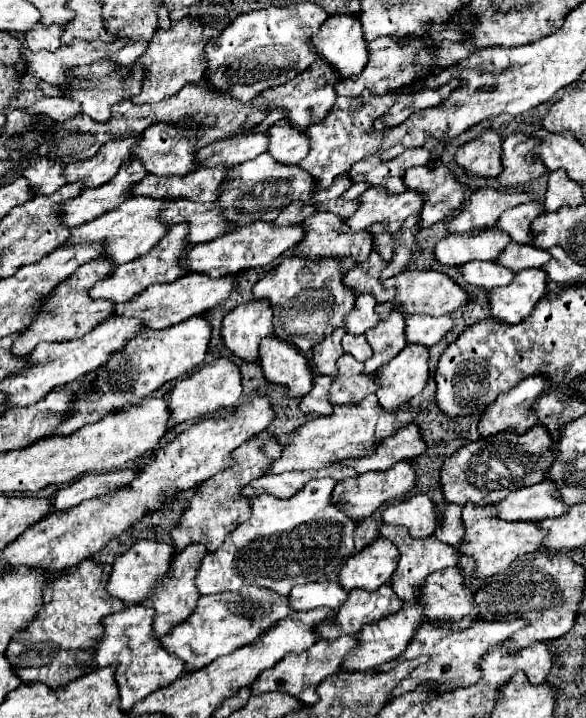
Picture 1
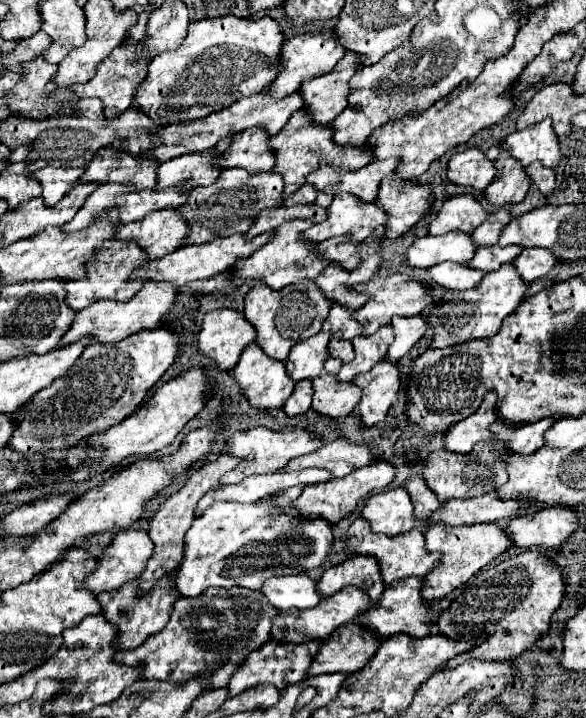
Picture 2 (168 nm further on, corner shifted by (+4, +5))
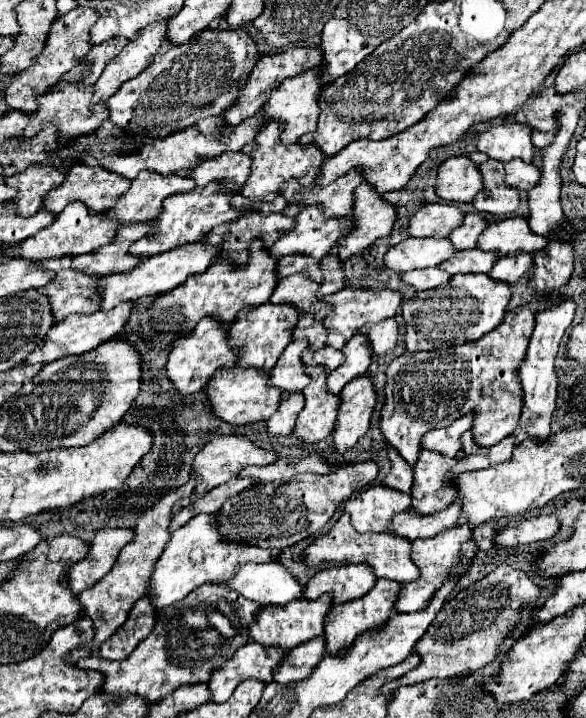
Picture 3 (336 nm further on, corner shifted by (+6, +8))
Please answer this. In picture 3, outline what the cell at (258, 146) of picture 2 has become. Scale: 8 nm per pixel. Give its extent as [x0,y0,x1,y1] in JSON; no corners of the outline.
[189,151,249,191]

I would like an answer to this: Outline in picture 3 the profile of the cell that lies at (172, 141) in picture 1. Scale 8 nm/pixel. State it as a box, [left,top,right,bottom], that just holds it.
[43,167,129,215]

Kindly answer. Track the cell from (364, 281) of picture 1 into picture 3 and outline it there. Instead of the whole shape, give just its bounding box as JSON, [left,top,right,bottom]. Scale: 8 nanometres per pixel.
[269,275,329,321]

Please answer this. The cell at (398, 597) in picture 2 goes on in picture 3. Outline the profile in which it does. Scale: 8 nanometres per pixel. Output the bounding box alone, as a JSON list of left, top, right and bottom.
[325,579,401,655]

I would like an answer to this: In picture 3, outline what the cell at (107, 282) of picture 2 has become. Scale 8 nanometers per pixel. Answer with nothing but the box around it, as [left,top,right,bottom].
[37,257,99,321]

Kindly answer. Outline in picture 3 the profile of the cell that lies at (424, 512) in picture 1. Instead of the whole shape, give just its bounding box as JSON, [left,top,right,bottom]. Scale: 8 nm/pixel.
[345,485,411,533]

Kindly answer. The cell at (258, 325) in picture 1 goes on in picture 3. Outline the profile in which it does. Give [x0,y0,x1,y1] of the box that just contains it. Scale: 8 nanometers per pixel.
[165,319,237,397]

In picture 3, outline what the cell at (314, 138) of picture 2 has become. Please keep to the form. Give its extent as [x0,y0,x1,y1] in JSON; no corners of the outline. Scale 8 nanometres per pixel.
[241,123,321,201]

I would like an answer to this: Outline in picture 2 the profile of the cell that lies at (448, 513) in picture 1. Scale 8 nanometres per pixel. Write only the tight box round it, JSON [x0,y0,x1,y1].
[405,476,441,526]

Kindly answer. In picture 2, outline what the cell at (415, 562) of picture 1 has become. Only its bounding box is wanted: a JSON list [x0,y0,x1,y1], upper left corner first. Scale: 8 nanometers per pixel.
[349,518,441,586]

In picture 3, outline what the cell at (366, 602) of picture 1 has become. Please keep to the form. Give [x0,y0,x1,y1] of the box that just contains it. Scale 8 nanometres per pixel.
[249,595,331,651]

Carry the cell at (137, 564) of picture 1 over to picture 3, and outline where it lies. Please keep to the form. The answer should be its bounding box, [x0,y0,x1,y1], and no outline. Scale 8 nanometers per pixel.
[67,529,133,593]

